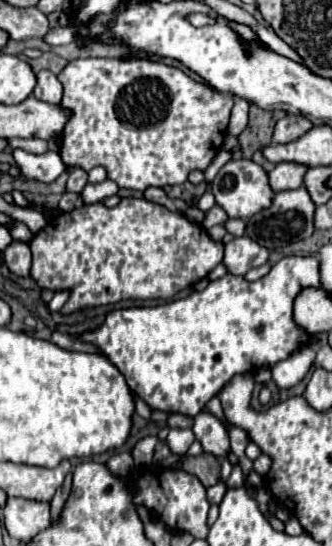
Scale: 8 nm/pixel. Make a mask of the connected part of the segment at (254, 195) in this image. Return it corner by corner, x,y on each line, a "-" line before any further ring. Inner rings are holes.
230,160
226,162
212,182
212,194
216,204
224,208
230,218
248,220
250,216
266,210
274,198
274,190
268,184
268,174
252,160

